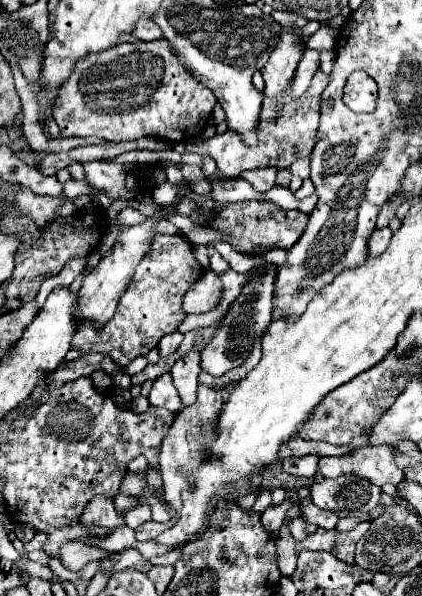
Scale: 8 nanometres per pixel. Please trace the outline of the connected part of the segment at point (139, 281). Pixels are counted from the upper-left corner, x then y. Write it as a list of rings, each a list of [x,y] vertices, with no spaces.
[[[157,235],[149,255],[141,261],[139,273],[133,275],[123,299],[119,301],[113,319],[101,329],[95,329],[91,321],[85,321],[71,339],[71,349],[81,353],[105,353],[113,359],[117,367],[129,365],[137,357],[145,357],[157,347],[157,341],[173,333],[177,325],[185,319],[181,309],[181,297],[185,291],[201,277],[203,267],[193,255],[193,245],[181,235]]]

